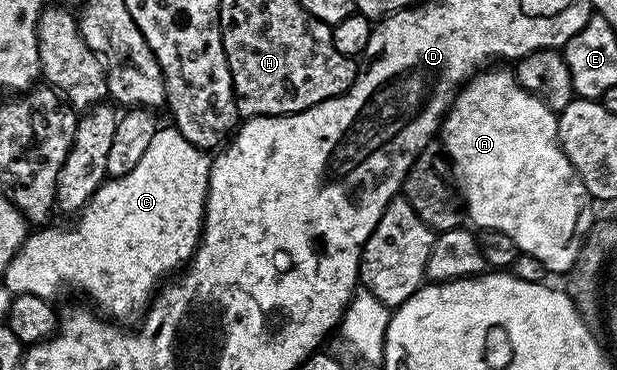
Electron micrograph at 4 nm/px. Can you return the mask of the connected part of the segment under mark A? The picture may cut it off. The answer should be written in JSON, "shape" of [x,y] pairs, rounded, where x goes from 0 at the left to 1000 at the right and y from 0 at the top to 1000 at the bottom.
{"shape":[[[802,181],[784,184],[762,208],[737,254],[737,273],[715,341],[716,411],[736,476],[747,492],[747,532],[765,611],[818,624],[843,684],[870,700],[888,741],[917,743],[932,719],[945,643],[959,614],[961,535],[948,516],[948,495],[942,495],[929,441],[922,441],[906,395],[904,314],[882,273],[870,268],[870,257],[851,246],[827,184],[796,184]]]}

